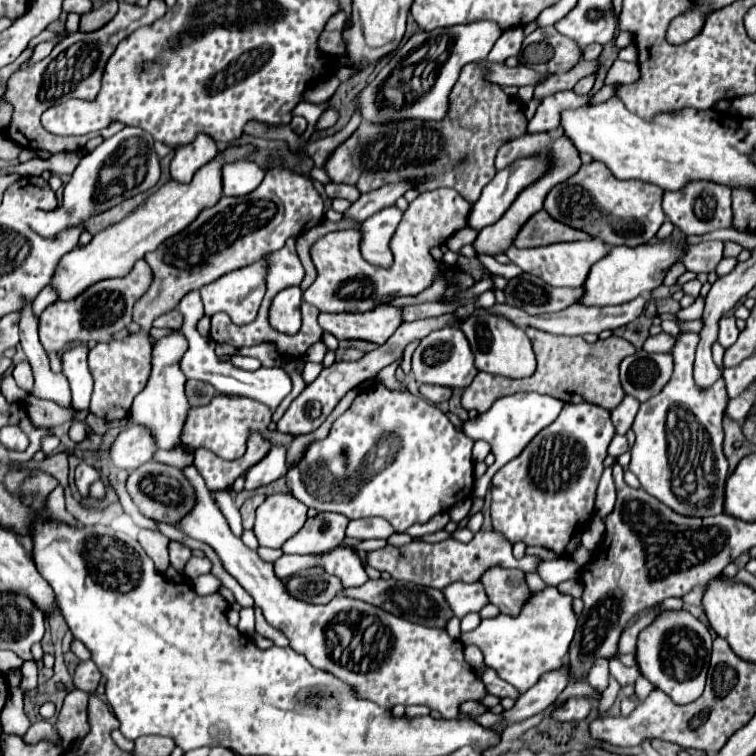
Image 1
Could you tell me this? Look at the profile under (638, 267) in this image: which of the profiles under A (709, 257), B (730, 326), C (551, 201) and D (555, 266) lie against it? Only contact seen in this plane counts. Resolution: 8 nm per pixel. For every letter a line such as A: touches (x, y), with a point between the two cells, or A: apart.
A: touches (683, 252)
B: apart
C: touches (631, 246)
D: touches (592, 265)

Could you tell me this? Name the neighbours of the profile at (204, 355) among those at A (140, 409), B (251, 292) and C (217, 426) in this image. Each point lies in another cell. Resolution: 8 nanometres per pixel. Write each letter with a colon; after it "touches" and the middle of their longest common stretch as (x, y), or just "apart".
A: touches (183, 354)
B: touches (202, 302)
C: touches (231, 394)

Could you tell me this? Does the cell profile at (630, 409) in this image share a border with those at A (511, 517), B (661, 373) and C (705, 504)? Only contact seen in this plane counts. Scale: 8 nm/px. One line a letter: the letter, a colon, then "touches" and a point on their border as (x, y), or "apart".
A: touches (612, 422)
B: touches (634, 398)
C: touches (635, 416)

